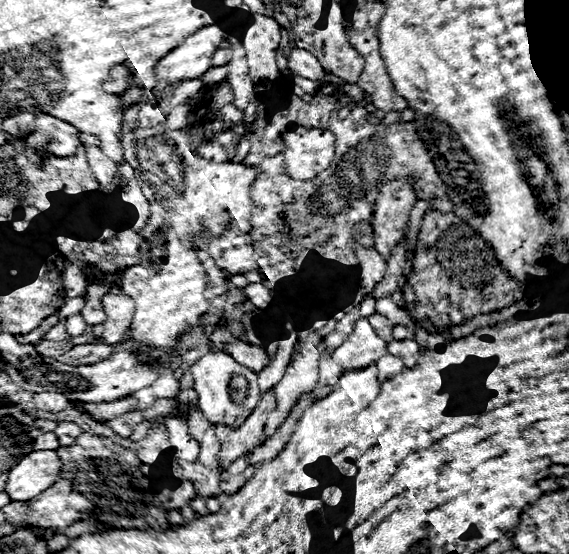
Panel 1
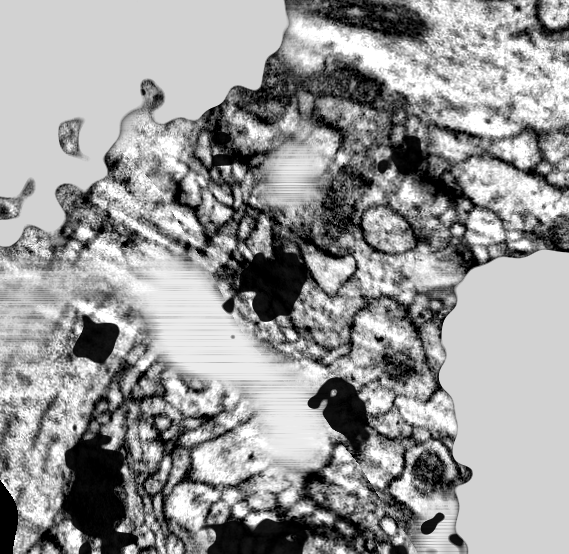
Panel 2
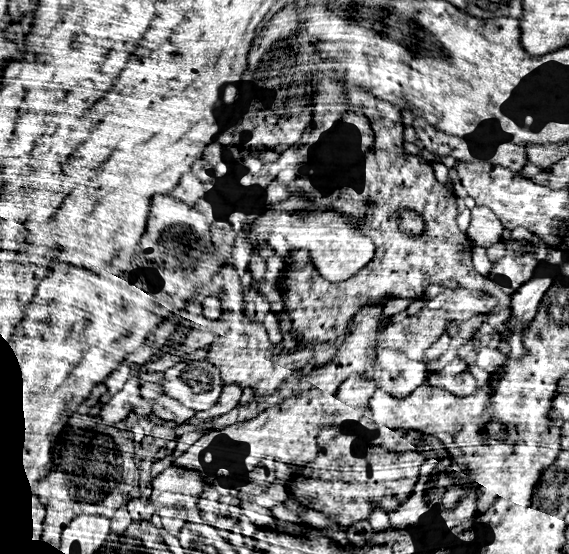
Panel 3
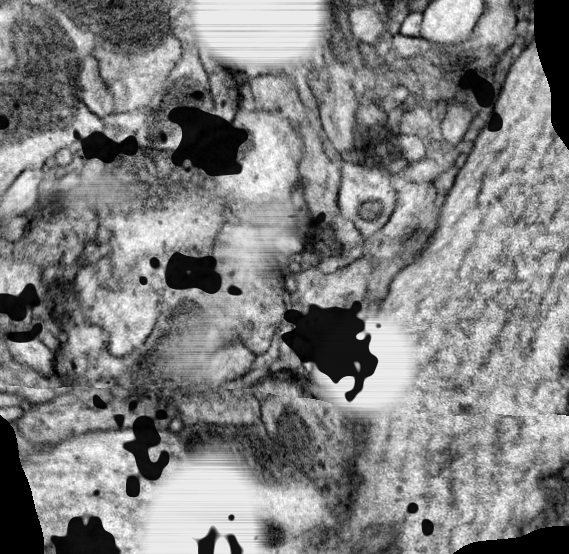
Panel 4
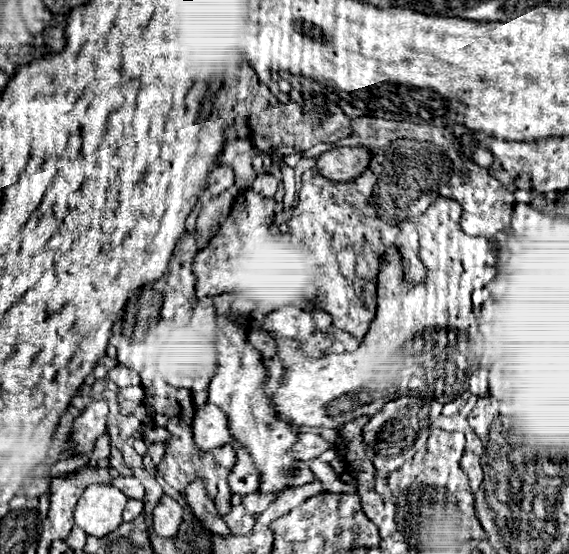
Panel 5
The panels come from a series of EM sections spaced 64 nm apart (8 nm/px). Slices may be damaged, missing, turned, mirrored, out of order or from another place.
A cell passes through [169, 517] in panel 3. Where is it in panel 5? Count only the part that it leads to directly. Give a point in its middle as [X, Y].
[167, 518]

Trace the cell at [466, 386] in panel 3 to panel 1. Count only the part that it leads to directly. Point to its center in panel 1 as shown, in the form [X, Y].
[115, 83]

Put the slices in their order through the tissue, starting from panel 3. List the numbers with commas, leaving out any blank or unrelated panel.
3, 2, 1, 4, 5

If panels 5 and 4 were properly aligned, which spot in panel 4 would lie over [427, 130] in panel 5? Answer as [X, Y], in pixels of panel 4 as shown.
[201, 417]

